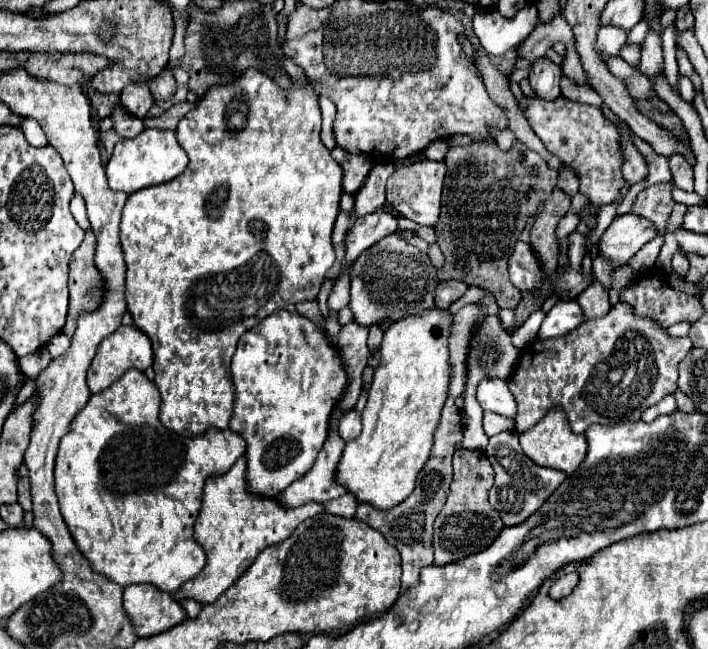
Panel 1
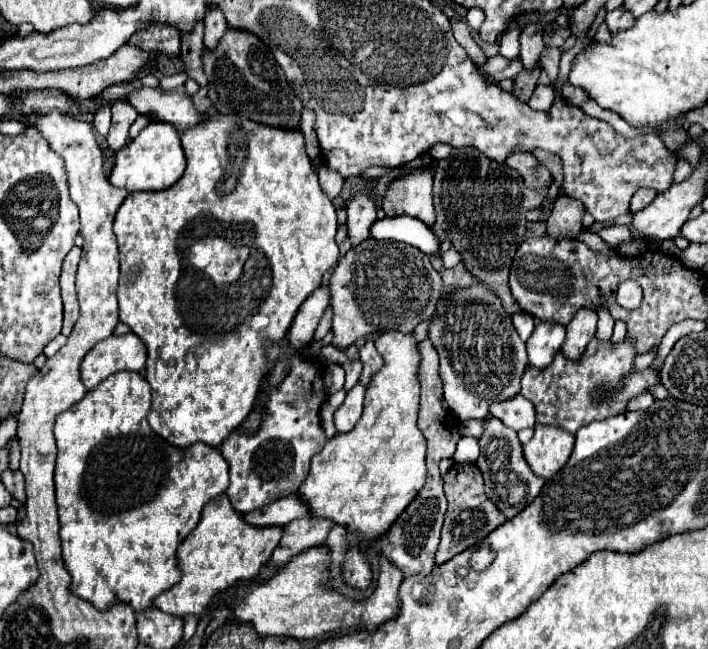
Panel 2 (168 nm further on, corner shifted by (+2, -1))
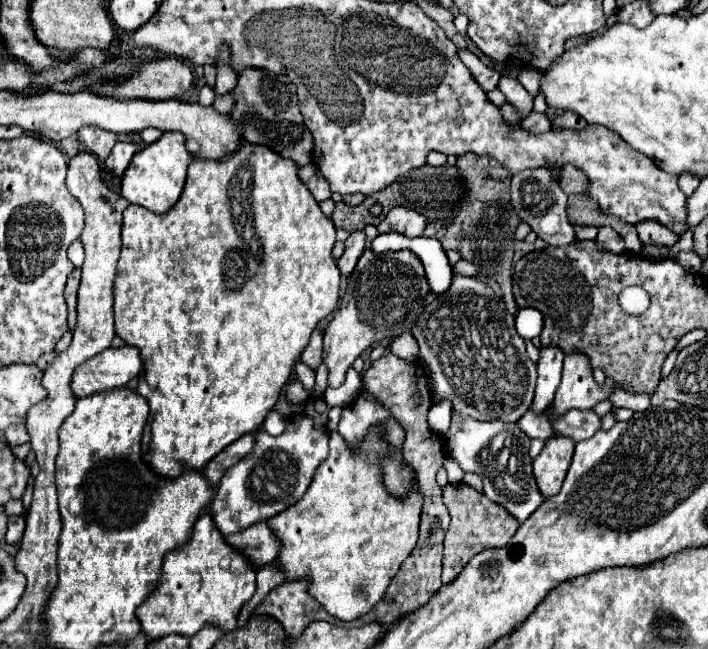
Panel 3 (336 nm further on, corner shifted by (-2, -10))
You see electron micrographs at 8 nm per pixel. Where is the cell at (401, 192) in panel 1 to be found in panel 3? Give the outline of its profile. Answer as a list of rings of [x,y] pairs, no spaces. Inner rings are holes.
[[[392,208],[386,218],[378,224],[378,234],[388,234],[388,232],[398,232],[408,238],[422,236],[426,228],[426,220],[422,214],[406,208]]]

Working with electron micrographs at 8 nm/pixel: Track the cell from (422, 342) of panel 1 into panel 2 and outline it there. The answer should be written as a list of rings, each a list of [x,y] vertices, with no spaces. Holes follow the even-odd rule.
[[[386,331],[378,337],[376,349],[384,359],[384,365],[380,371],[372,375],[370,385],[366,387],[364,397],[364,413],[356,427],[348,433],[338,433],[332,441],[324,445],[324,449],[312,457],[312,469],[308,477],[304,479],[304,485],[300,485],[298,493],[304,497],[304,501],[312,507],[312,513],[316,517],[328,517],[334,523],[344,523],[348,529],[352,529],[358,537],[350,537],[350,553],[344,563],[344,579],[358,587],[366,589],[372,579],[372,571],[364,555],[358,551],[358,539],[374,539],[392,521],[406,509],[406,505],[416,497],[416,493],[422,489],[426,481],[426,437],[418,429],[418,407],[420,407],[420,349],[418,339],[414,333],[400,333],[400,331]]]

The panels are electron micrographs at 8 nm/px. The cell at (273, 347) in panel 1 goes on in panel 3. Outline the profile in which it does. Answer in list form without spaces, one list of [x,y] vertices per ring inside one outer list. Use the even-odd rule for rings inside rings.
[[[302,416],[288,422],[286,430],[274,438],[260,430],[254,440],[250,456],[244,456],[220,480],[216,498],[210,504],[212,520],[216,528],[224,534],[236,534],[256,522],[270,520],[282,510],[296,504],[308,490],[316,468],[328,458],[328,430],[316,428],[310,416]]]

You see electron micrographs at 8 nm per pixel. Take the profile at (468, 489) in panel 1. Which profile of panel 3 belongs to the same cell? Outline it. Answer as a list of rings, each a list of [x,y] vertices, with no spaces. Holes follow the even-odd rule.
[[[448,484],[444,488],[444,504],[450,512],[450,528],[444,538],[444,560],[442,560],[442,582],[452,582],[462,568],[470,562],[472,556],[490,550],[490,548],[504,548],[508,538],[512,538],[520,526],[520,522],[508,514],[508,510],[492,500],[488,500],[478,490],[470,488],[468,484]]]

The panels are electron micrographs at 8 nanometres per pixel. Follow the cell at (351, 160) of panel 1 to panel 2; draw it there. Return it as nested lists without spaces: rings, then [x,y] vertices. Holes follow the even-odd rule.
[[[324,161],[318,167],[318,175],[320,175],[320,185],[322,185],[324,193],[328,193],[330,199],[336,199],[338,193],[342,191],[344,177],[338,171],[334,171],[334,169],[328,169],[328,165]]]

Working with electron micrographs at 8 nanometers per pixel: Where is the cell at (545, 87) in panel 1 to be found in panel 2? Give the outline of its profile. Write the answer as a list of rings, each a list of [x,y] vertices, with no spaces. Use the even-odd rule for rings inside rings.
[[[536,87],[528,105],[536,111],[548,111],[554,103],[554,87]]]

